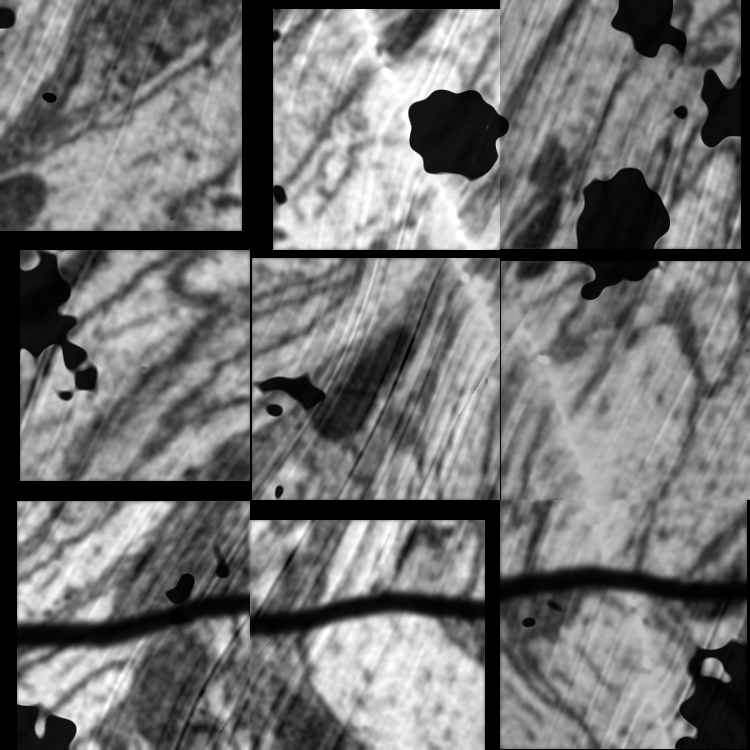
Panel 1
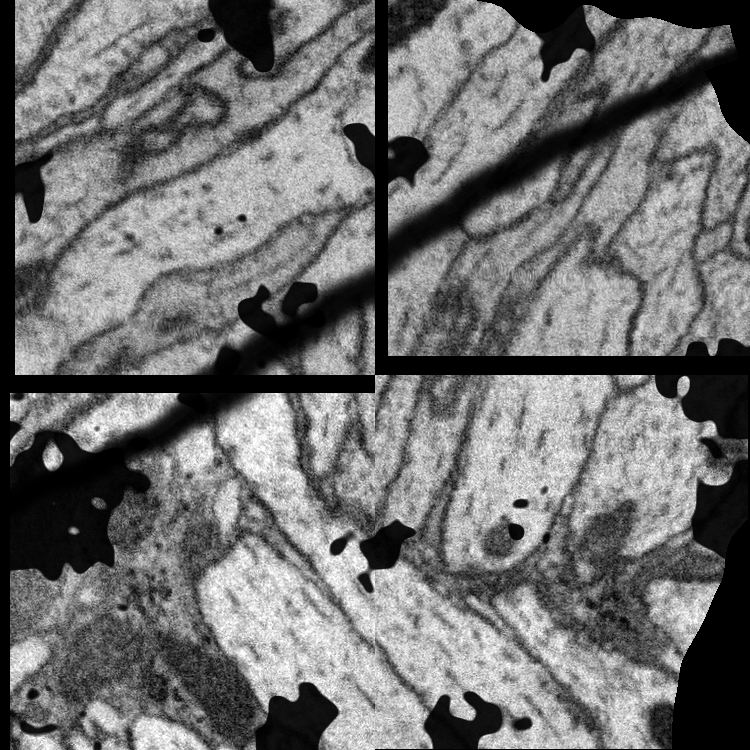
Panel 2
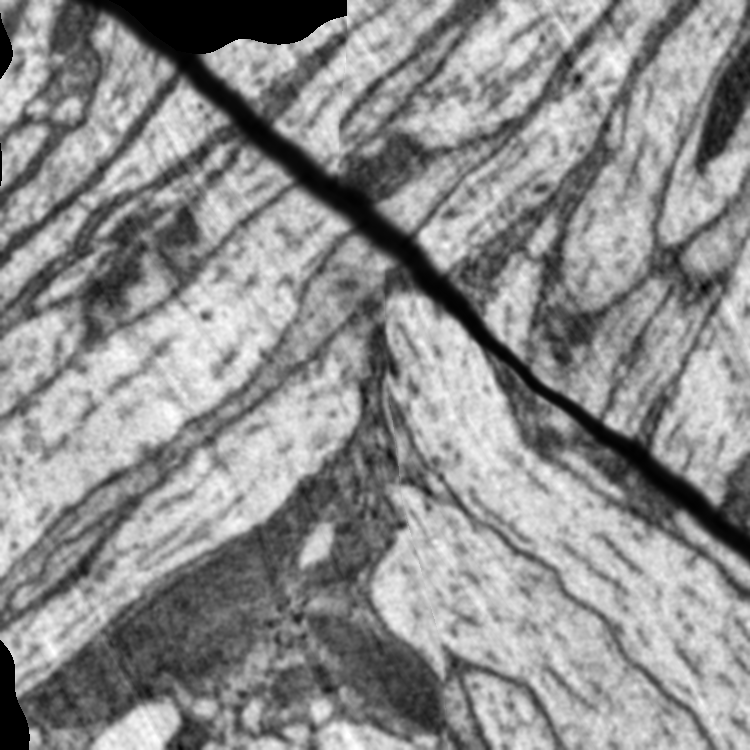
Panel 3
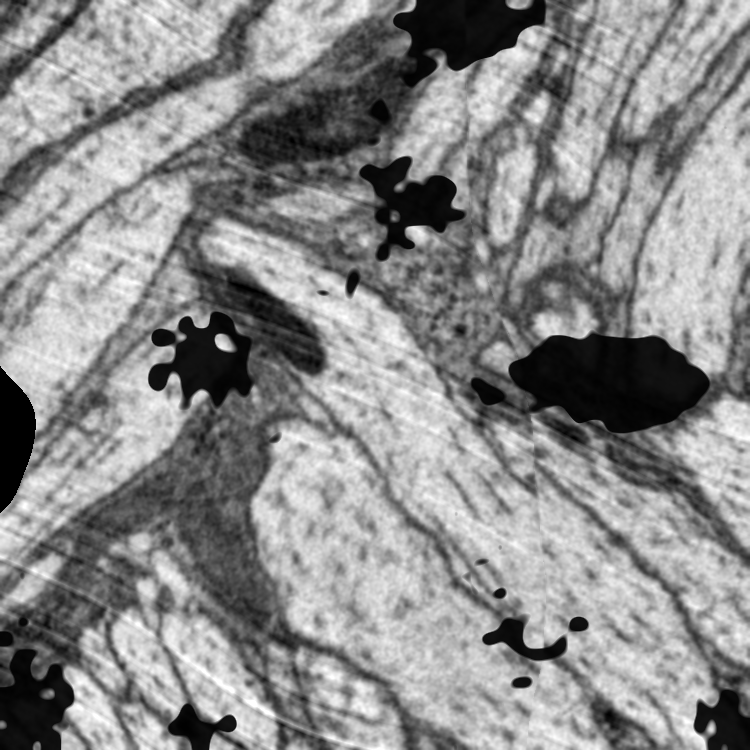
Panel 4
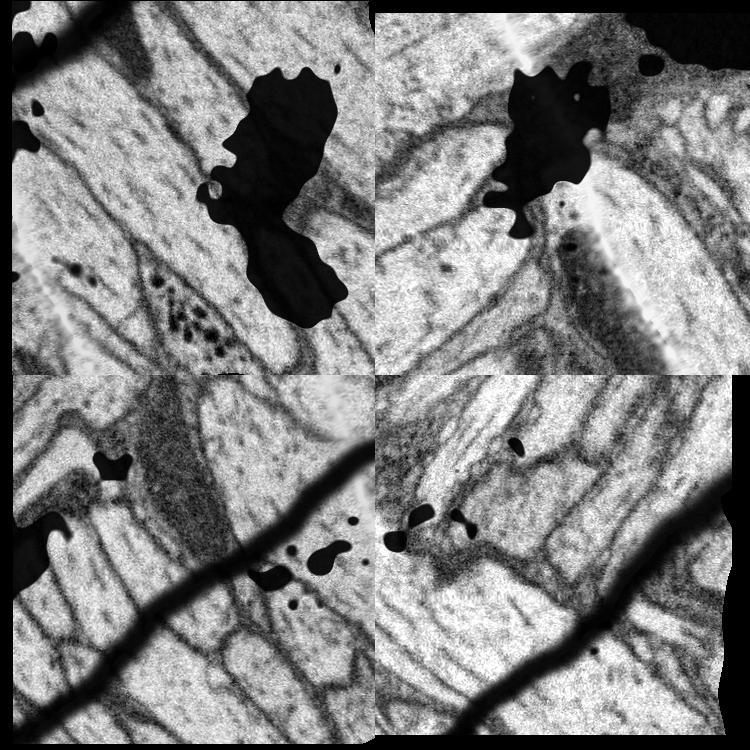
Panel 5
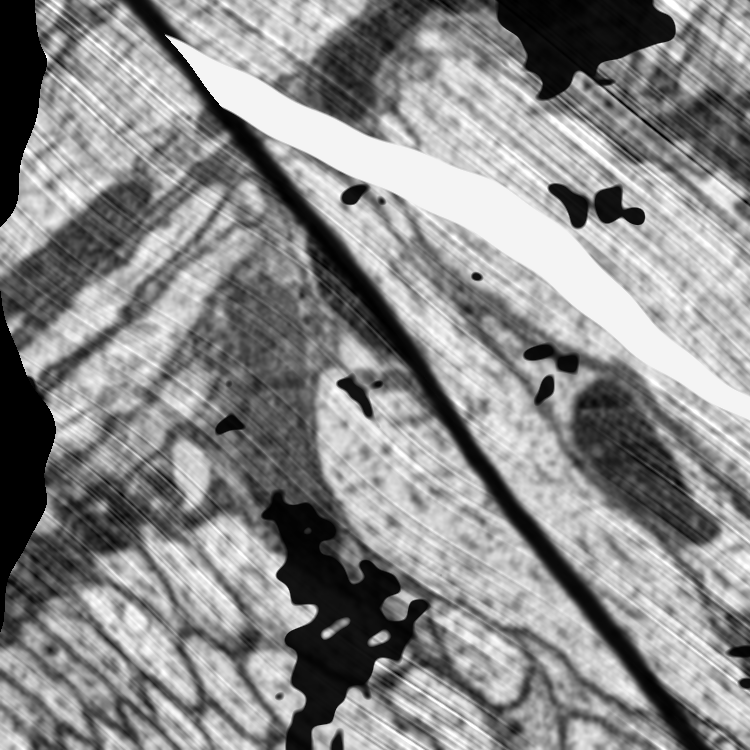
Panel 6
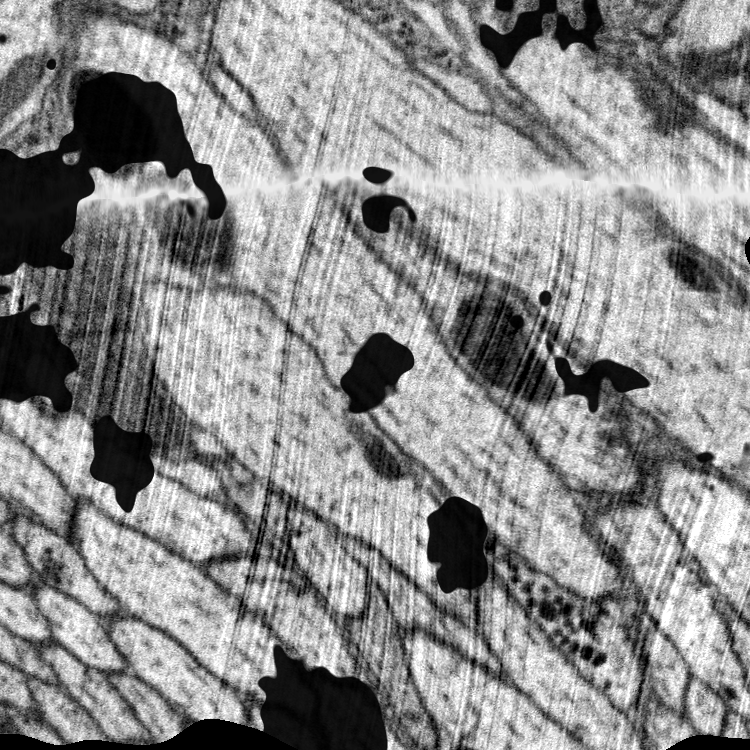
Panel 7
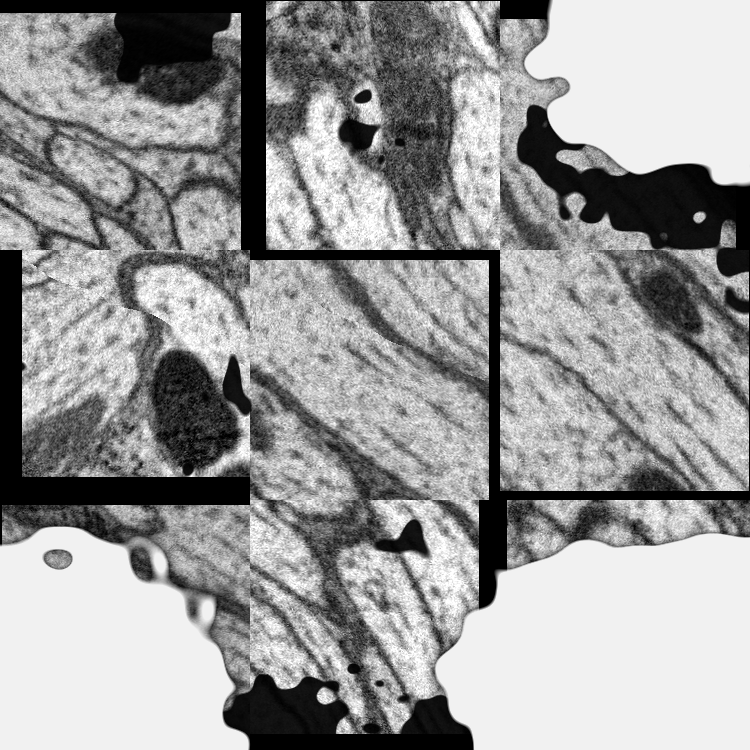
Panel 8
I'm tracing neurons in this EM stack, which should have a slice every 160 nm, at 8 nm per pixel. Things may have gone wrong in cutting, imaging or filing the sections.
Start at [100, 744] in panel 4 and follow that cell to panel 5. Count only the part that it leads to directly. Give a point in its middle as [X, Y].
[32, 665]

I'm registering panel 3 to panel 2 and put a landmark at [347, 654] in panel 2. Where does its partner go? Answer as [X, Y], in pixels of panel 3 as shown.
[554, 608]

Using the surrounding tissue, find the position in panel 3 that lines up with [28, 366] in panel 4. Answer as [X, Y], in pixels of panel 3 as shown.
[117, 410]

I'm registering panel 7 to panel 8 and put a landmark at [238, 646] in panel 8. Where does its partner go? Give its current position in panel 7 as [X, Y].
[427, 103]

